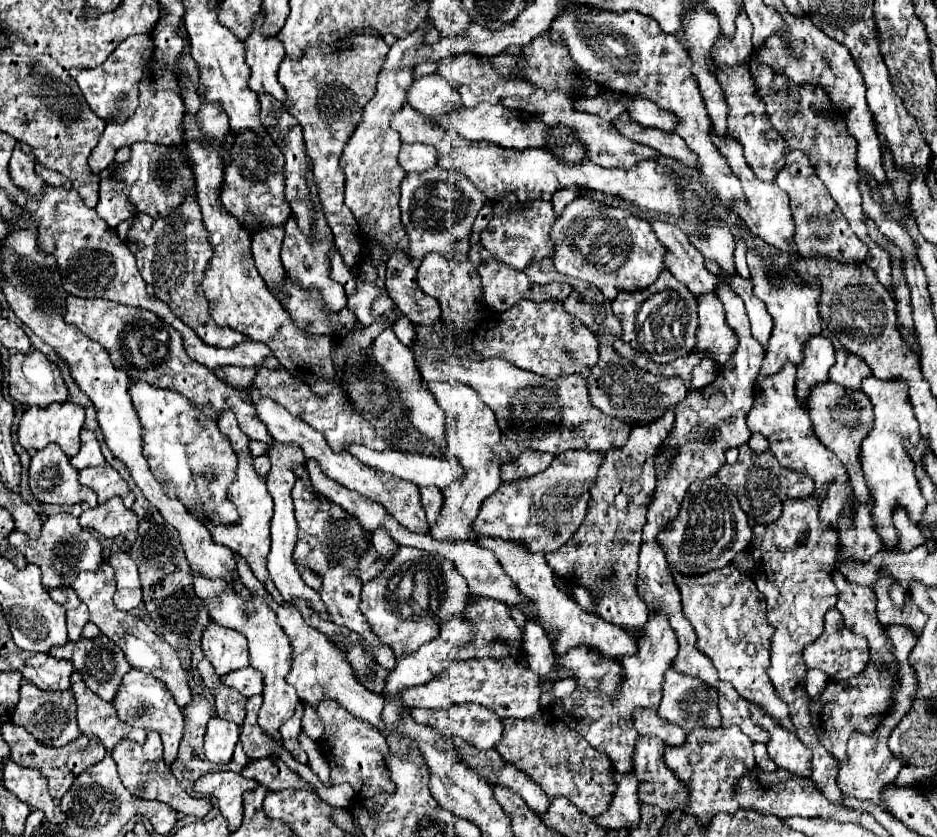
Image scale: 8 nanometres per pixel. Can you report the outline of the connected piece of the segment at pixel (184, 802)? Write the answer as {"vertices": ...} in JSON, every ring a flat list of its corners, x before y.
{"vertices":[[147,732,147,742,141,746,133,740,121,740,113,752,111,752,113,760,117,762,117,770,119,770,119,778,123,782,123,786,135,794,137,798,143,800,157,800,157,802,165,802,167,806,171,806,173,810,185,814,185,816,195,816,195,818,205,818,211,810,211,802,207,798,193,798,189,796,177,782,177,778,173,776,171,768,163,762,163,744,161,744,161,736,157,732]]}

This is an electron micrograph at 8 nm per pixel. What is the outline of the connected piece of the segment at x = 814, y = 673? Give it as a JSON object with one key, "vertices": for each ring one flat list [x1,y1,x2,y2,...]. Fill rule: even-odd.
{"vertices":[[809,670,807,672,807,684,805,684,805,690,807,690,807,694,813,698,813,696,817,696,819,692,823,692,823,688,827,686,827,676,823,676,823,672,819,672,819,670]]}

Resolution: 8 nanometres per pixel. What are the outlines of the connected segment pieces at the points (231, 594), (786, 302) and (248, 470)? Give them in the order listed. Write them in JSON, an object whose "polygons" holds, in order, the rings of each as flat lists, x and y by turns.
{"polygons":[[[197,574,193,578,195,578,195,592,205,602,205,606,209,608,211,620,215,624,221,624,225,628,233,628,233,630,247,636,251,666,263,674,263,694,261,694,263,696,263,706,259,710,259,726,275,742,281,742,279,728,281,728,283,722,287,722,293,716,293,712,295,712,295,708,299,704,299,696,297,696,295,688,285,682,285,676,287,676,287,672,291,668,291,644,289,644,285,632,275,622,273,610,259,596,251,598,253,604,255,604,255,610,249,614,249,612,245,612,243,598,233,590,233,586,229,582,225,582,225,580,207,580,207,578,197,576]],[[757,250,747,252,747,264,751,270,751,282,753,292,757,298,761,298,767,306,767,312,773,316,773,332,765,348,765,358,759,376,771,376,783,368,783,364,801,364,803,360,803,346,811,336,821,334,821,318,819,318,819,288,815,284,791,284,785,282,781,290,775,290,769,280,769,268,765,264,765,258]],[[225,412,219,420,217,420,219,428,223,434,227,434,231,448,237,456,237,476,229,488,229,500,235,504,237,512,239,512,239,524,211,524,207,522,207,528,211,532,211,540,215,540,215,544,223,544,227,548,231,548,235,554,247,556,247,562,255,574,255,578,259,582,263,582,265,590,273,596,275,602,283,602,283,596,279,596,279,592,275,592,275,584,271,584,271,576,267,572,267,554,269,554,269,520,273,516,273,500,267,492,267,484,265,480,259,478,259,474,253,470,253,458,249,456,247,444,249,444,249,436,241,432,235,414]]]}

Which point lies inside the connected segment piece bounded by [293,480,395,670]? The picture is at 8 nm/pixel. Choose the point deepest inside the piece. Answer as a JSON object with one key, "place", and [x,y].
{"place":[329,539]}

